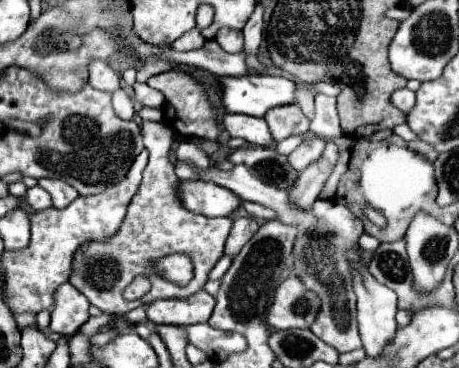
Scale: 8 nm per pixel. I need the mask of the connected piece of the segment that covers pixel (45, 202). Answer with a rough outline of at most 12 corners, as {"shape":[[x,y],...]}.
{"shape":[[34,186],[26,192],[26,200],[34,210],[52,206],[50,194]]}

